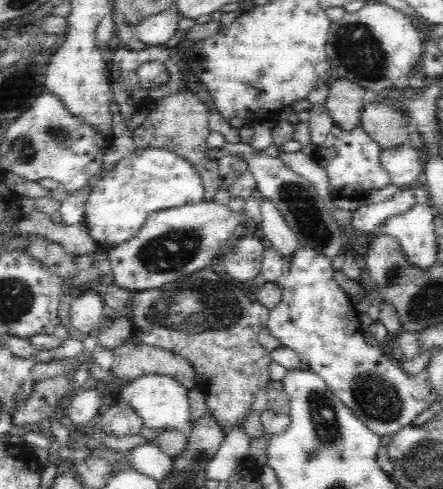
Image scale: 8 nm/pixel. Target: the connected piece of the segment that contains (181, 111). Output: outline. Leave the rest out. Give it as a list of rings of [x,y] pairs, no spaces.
[[[181,86],[180,92],[176,92],[176,94],[156,98],[154,109],[133,132],[133,140],[137,147],[172,151],[194,166],[202,179],[204,201],[212,201],[221,188],[218,163],[212,161],[210,157],[206,157],[209,148],[206,145],[206,138],[211,131],[208,128],[208,116],[209,109],[200,101],[198,95],[190,89],[188,92],[184,92],[183,86]]]

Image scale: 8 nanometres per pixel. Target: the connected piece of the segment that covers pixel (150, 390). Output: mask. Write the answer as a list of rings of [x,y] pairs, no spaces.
[[[158,373],[141,376],[132,382],[129,382],[122,388],[117,396],[128,401],[132,409],[140,415],[142,419],[142,427],[150,428],[150,430],[185,430],[191,432],[194,421],[190,417],[190,405],[188,405],[188,391],[182,383],[178,382],[174,377],[161,375]]]

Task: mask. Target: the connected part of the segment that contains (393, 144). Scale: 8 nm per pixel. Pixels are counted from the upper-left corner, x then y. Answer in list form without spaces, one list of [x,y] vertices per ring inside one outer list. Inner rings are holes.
[[[388,102],[368,103],[360,113],[362,128],[382,150],[396,148],[409,141],[410,120],[400,109]]]

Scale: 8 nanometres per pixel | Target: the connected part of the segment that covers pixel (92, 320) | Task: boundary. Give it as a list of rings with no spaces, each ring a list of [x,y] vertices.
[[[93,290],[74,292],[69,311],[70,324],[82,334],[97,334],[102,325],[102,316],[106,312],[105,296]]]

